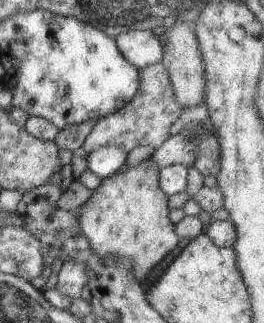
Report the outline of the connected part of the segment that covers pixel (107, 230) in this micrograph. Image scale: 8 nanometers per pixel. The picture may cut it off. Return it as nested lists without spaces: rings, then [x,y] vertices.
[[[144,160],[139,165],[132,167],[125,163],[112,176],[102,179],[100,186],[92,192],[92,196],[75,209],[81,231],[88,238],[96,256],[104,256],[104,258],[116,256],[116,258],[130,260],[130,272],[136,276],[138,281],[144,280],[148,272],[176,248],[179,240],[175,224],[168,216],[171,210],[168,206],[169,196],[160,186],[159,174],[160,166],[152,164],[150,160]]]

